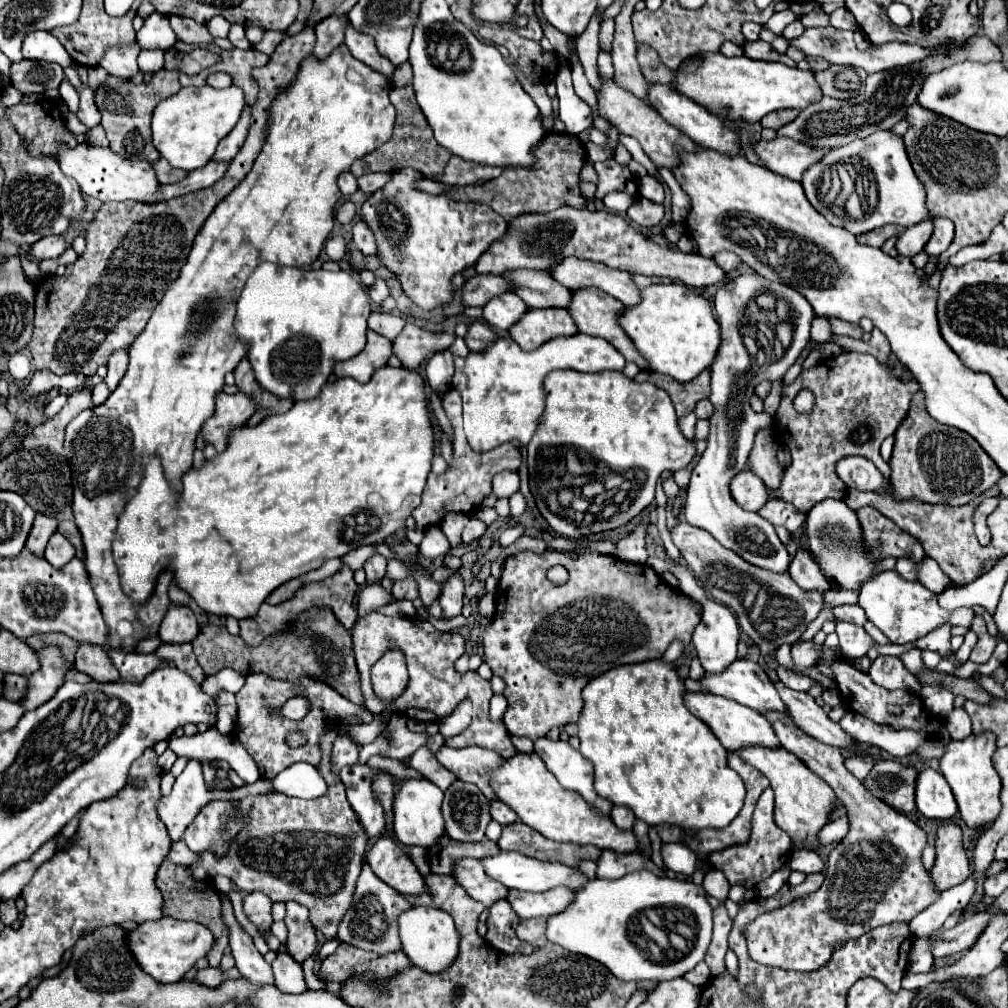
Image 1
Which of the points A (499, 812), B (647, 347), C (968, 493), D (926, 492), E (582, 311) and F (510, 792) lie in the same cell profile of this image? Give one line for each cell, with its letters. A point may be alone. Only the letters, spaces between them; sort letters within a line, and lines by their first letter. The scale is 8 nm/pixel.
A
B
C D
E
F

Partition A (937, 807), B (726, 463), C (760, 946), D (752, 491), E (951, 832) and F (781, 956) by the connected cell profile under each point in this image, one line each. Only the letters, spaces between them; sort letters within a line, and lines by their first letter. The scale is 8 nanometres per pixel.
A
B
C F
D
E

